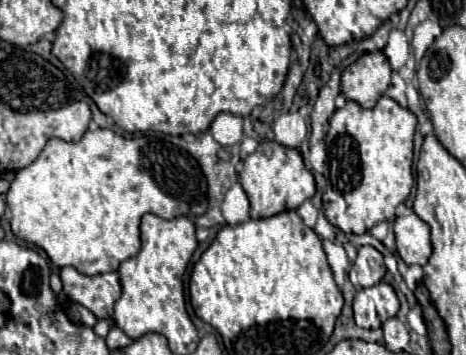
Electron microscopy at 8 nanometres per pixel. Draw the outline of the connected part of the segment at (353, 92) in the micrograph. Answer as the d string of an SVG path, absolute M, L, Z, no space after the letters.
M383 52L363 54L341 76L341 94L363 108L373 108L391 84L391 64Z

